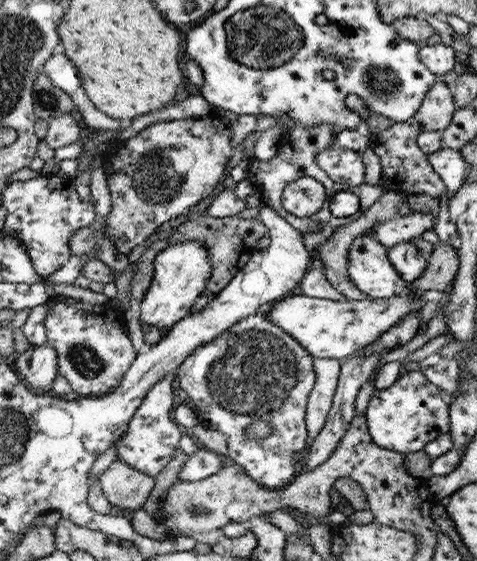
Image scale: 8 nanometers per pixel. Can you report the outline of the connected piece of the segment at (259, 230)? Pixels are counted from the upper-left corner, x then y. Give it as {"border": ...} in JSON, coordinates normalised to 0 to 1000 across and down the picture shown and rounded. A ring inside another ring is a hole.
{"border":[[[423,383],[411,390],[396,390],[384,396],[352,424],[352,439],[367,439],[392,428],[413,428],[421,431],[434,446],[442,460],[442,492],[434,499],[432,520],[455,524],[468,519],[468,513],[486,499],[486,492],[505,481],[518,465],[537,449],[535,439],[549,421],[562,421],[562,408],[551,401],[543,389],[526,392],[509,392],[499,387],[484,389],[440,389]]]}

